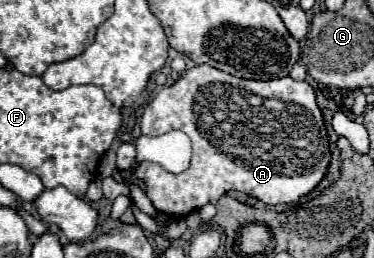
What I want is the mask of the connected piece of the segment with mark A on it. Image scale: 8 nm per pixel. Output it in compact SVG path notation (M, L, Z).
M195 65L183 71L173 85L161 87L157 97L143 111L143 135L163 135L173 129L185 131L193 141L189 169L183 175L171 175L161 165L143 161L135 171L137 179L143 181L145 193L153 205L161 213L173 217L185 217L205 203L217 203L219 197L231 189L257 197L265 205L297 203L303 195L311 193L321 183L331 163L329 133L323 121L323 113L317 105L315 91L307 81L295 81L291 77L251 81L233 77L211 65Z

